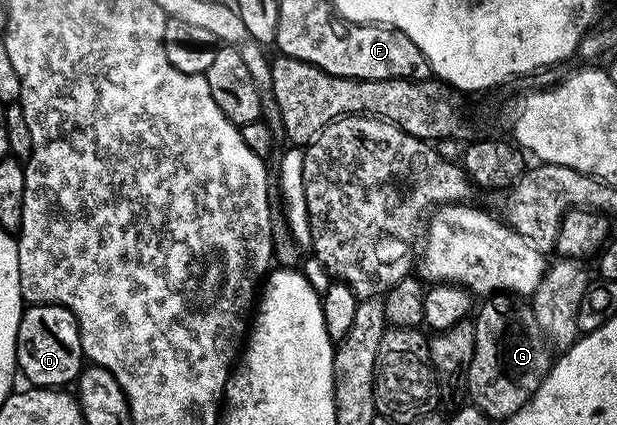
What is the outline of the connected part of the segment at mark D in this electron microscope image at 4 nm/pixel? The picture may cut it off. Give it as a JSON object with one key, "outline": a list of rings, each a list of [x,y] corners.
{"outline":[[[34,303],[24,308],[16,338],[16,366],[32,387],[64,389],[75,384],[86,366],[80,323],[76,314],[57,303]]]}

